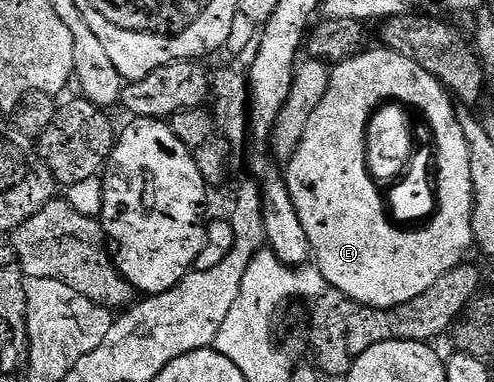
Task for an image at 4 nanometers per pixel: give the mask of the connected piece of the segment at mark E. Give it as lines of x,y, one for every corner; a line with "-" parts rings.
377,50
366,51
363,55
355,53
331,70
328,93
324,93
324,101
316,105
316,113
312,113
312,121
308,121
308,129
304,129
304,137
296,153
285,164
284,178
288,193
296,205
296,213
300,213
300,225
304,225
304,233
308,233
313,262
318,262
323,277
330,282
327,284
333,290
369,307
395,307
432,289
432,285
436,285
444,273
459,266
467,258
466,250
475,246
472,233
473,205
470,201
458,203
458,190
462,185
464,187
464,177
469,173
468,142
461,131
455,104
450,104
451,96
447,89
424,68
416,65
416,61
400,57
400,53
395,51

